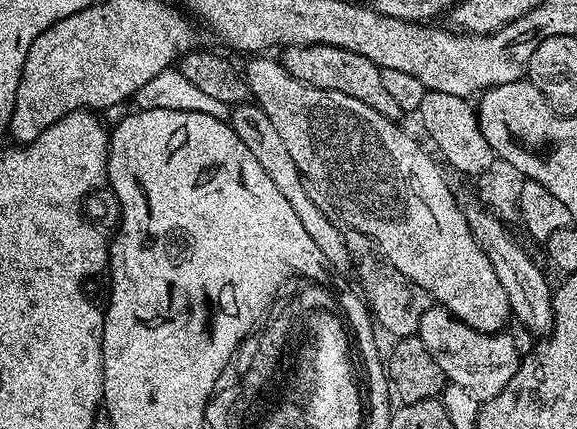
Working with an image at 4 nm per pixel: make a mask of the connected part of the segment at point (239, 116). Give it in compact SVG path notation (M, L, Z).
M239 104L232 109L229 121L237 132L237 136L241 136L241 144L245 144L249 152L253 152L253 157L257 159L257 164L261 164L261 169L269 175L269 180L273 180L281 196L289 200L293 212L297 212L297 217L301 219L305 232L309 232L317 248L324 253L325 260L329 260L332 270L350 271L352 269L351 253L347 247L344 231L339 231L326 212L311 199L310 192L312 191L303 173L297 168L297 164L293 164L293 156L289 156L289 151L286 150L285 143L281 141L277 128L273 128L273 124L269 121L269 116L265 116L265 112L258 104Z

